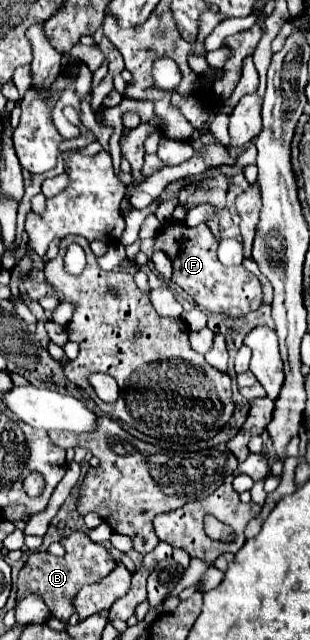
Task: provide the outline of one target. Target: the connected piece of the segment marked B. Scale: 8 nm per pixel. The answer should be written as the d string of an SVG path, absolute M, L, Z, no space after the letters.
M73 533L69 537L65 537L63 541L65 547L65 555L63 557L53 557L45 551L35 551L29 555L25 567L19 571L19 581L17 581L17 599L33 593L39 595L45 605L49 607L51 615L61 619L63 623L69 621L69 617L73 615L73 605L71 599L73 595L85 585L85 583L97 583L101 581L105 575L109 575L115 569L115 559L111 557L111 553L99 545L93 543L85 533Z

